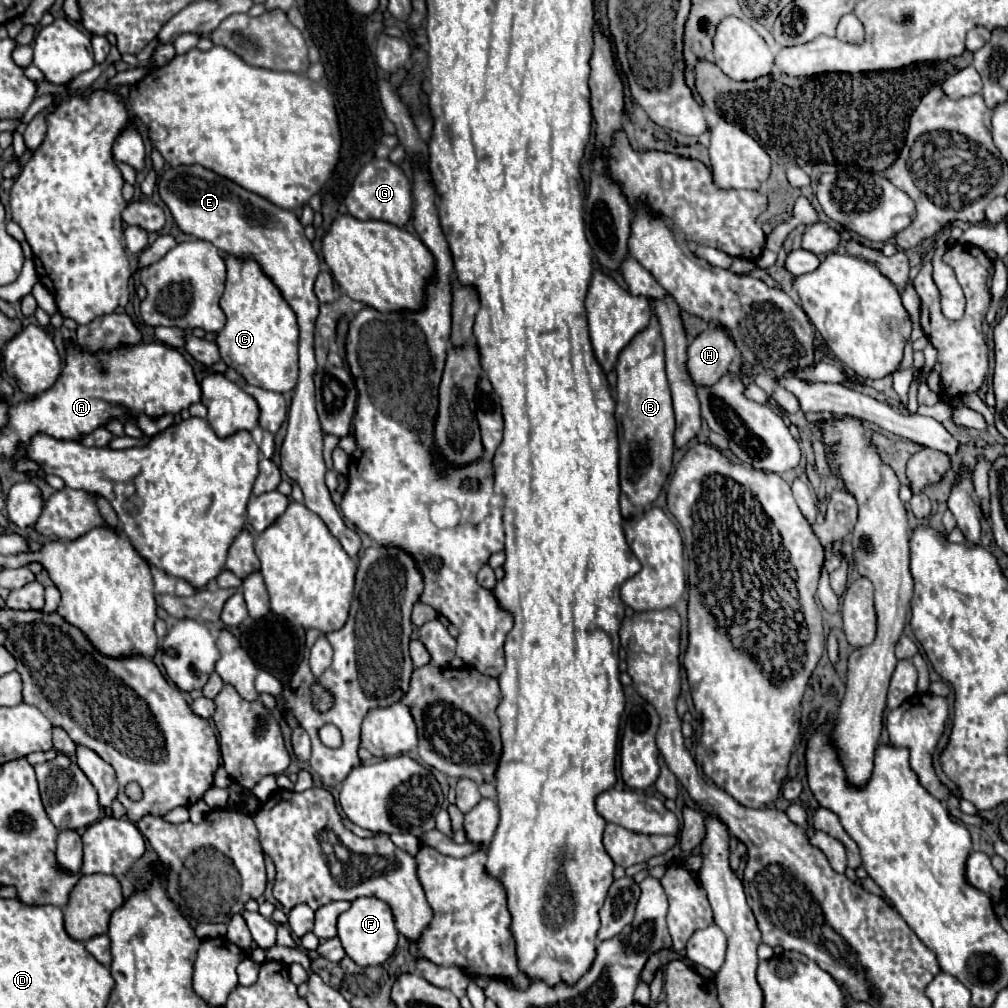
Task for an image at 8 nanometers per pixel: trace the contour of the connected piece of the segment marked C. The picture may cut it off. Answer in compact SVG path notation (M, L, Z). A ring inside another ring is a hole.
M227 252L221 256L227 266L227 282L221 296L221 308L227 316L227 324L217 334L217 346L223 362L243 374L253 386L273 392L293 390L299 372L299 326L295 312L253 258L239 258Z

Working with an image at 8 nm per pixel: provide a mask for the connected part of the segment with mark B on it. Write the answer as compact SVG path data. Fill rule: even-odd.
M653 316L645 330L641 330L619 354L617 360L617 438L619 438L619 478L621 478L621 514L635 516L643 512L649 504L653 504L659 496L659 476L661 488L667 482L671 472L671 460L675 452L673 432L675 432L675 416L671 406L671 390L665 376L665 356L663 356L663 338L659 320Z

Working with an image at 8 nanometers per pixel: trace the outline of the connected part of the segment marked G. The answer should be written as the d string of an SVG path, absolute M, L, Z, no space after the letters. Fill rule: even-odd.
M375 158L369 162L357 176L345 198L347 212L357 220L383 220L403 228L413 214L413 198L411 198L411 182L403 174L403 170L389 160Z

